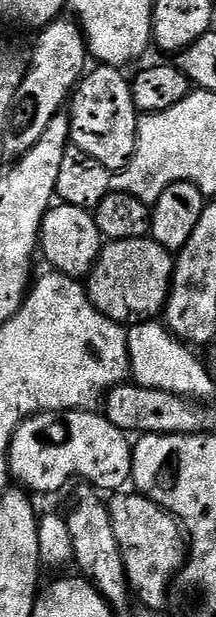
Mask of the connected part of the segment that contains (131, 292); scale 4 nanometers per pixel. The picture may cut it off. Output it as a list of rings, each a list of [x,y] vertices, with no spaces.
[[[150,237],[103,244],[94,270],[88,275],[90,301],[105,317],[119,323],[141,323],[157,318],[170,298],[174,263],[171,250]]]

